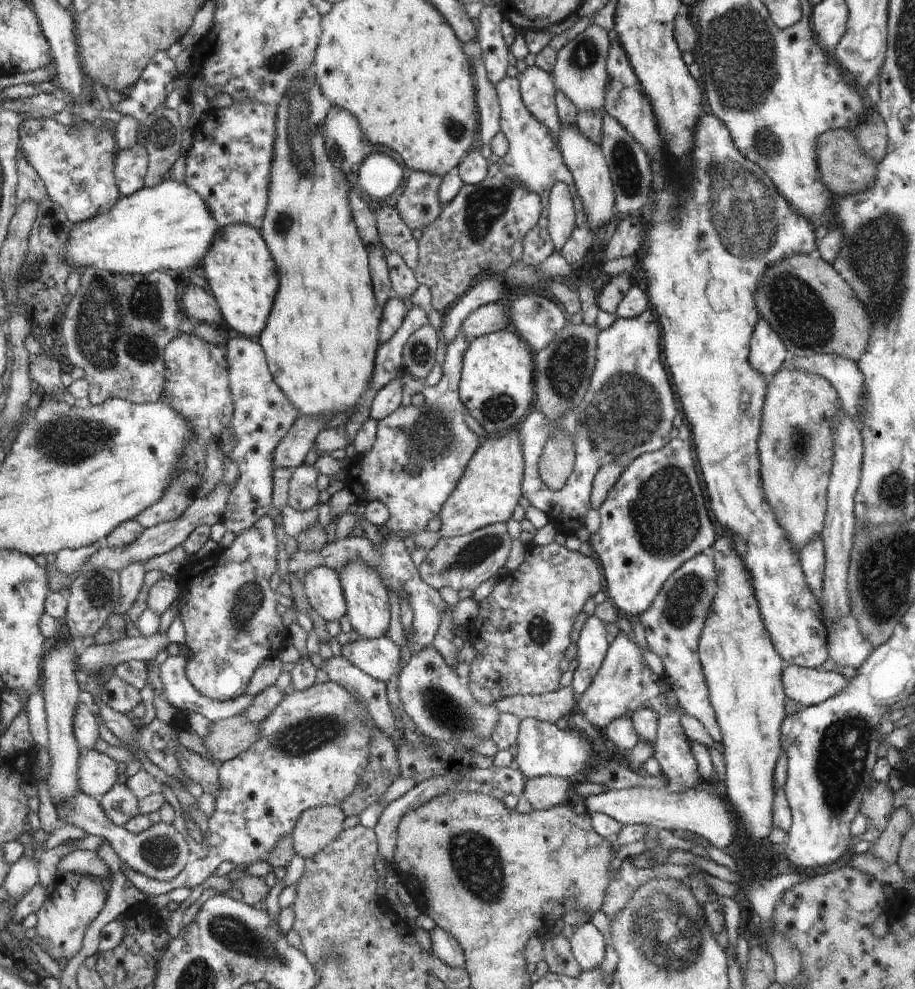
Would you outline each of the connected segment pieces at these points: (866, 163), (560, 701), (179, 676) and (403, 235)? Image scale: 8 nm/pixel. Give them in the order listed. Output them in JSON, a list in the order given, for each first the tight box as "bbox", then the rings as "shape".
[{"bbox":[816,129,879,196],"shape":[[[835,129],[824,132],[818,136],[816,144],[816,164],[822,184],[828,188],[832,196],[842,194],[856,194],[864,192],[874,184],[874,176],[878,170],[879,162],[868,158],[862,148],[858,146],[856,138],[848,129]]]},{"bbox":[494,686,579,723],"shape":[[[572,686],[542,695],[514,695],[494,703],[501,714],[508,713],[522,721],[532,718],[555,723],[559,718],[570,716],[575,711],[579,695]]]},{"bbox":[158,655,254,723],"shape":[[[182,655],[168,656],[164,664],[158,668],[158,676],[162,682],[160,696],[176,709],[198,713],[214,723],[221,719],[243,715],[244,710],[252,704],[254,696],[243,695],[236,699],[214,702],[201,696],[185,676],[186,659]]]},{"bbox":[374,207,419,271],"shape":[[[395,207],[378,208],[374,212],[381,246],[400,254],[406,265],[414,271],[418,266],[419,249],[412,230],[404,223]]]}]

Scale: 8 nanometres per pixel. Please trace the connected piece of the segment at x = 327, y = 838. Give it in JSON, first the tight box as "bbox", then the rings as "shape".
{"bbox":[291,805,344,859],"shape":[[[333,805],[316,806],[302,812],[291,833],[295,854],[304,859],[321,852],[343,832],[344,820],[344,812]]]}

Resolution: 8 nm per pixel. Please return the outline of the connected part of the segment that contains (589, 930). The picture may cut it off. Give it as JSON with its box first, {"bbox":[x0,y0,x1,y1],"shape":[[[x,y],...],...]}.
{"bbox":[569,921,606,971],"shape":[[[590,921],[575,928],[569,944],[582,971],[596,970],[605,960],[606,940]]]}

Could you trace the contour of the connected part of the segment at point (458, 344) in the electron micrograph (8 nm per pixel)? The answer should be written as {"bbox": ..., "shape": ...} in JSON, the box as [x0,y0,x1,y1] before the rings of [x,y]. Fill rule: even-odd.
{"bbox":[345,330,482,537],"shape":[[[458,330],[456,340],[446,346],[446,359],[441,367],[442,380],[436,386],[428,386],[403,372],[400,376],[400,407],[377,422],[374,446],[350,461],[346,467],[345,484],[358,500],[382,502],[388,508],[390,518],[383,528],[387,528],[391,534],[413,537],[427,530],[428,522],[439,515],[482,441],[464,422],[465,407],[460,401],[462,356],[468,346],[464,332]],[[418,392],[424,396],[424,404],[420,408],[412,406],[412,396]],[[411,457],[421,469],[418,476],[404,472],[403,465]]]}

